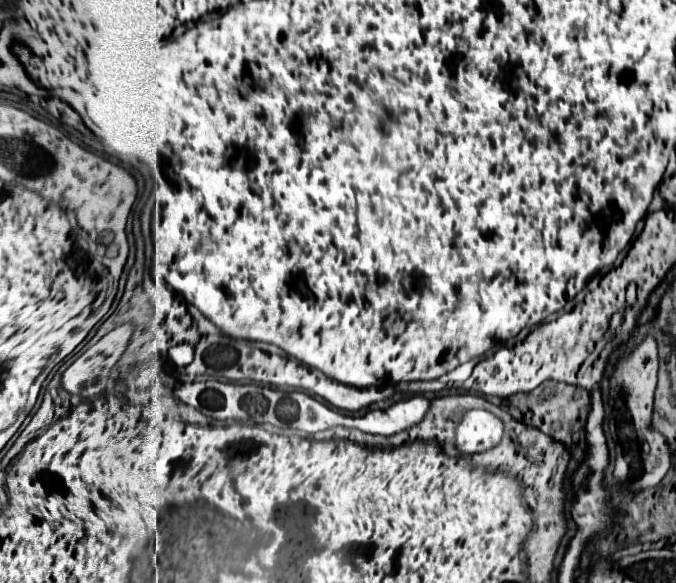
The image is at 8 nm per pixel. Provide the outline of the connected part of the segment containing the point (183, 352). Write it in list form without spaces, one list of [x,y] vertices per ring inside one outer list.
[[[188,343],[179,344],[169,349],[169,359],[178,368],[190,364],[194,359],[194,349]]]

